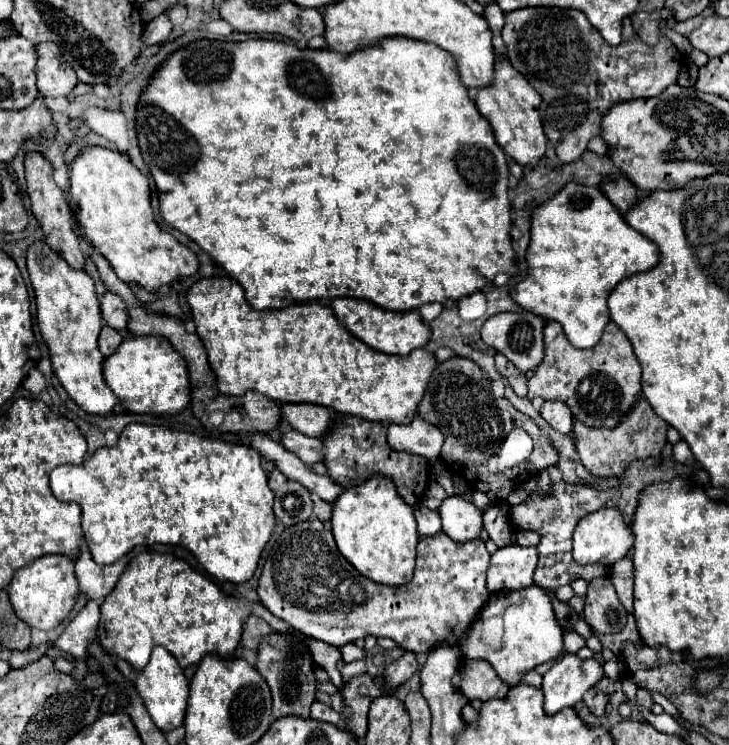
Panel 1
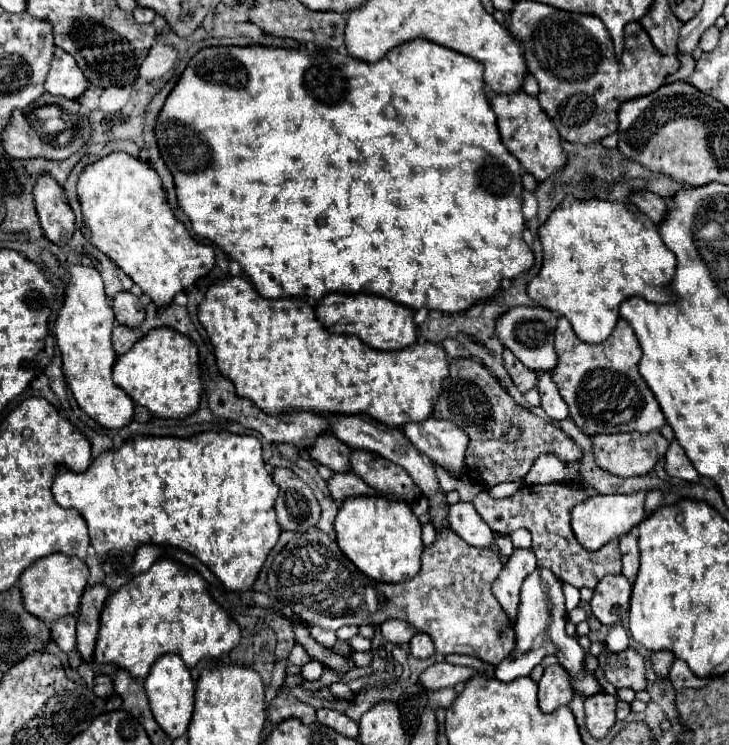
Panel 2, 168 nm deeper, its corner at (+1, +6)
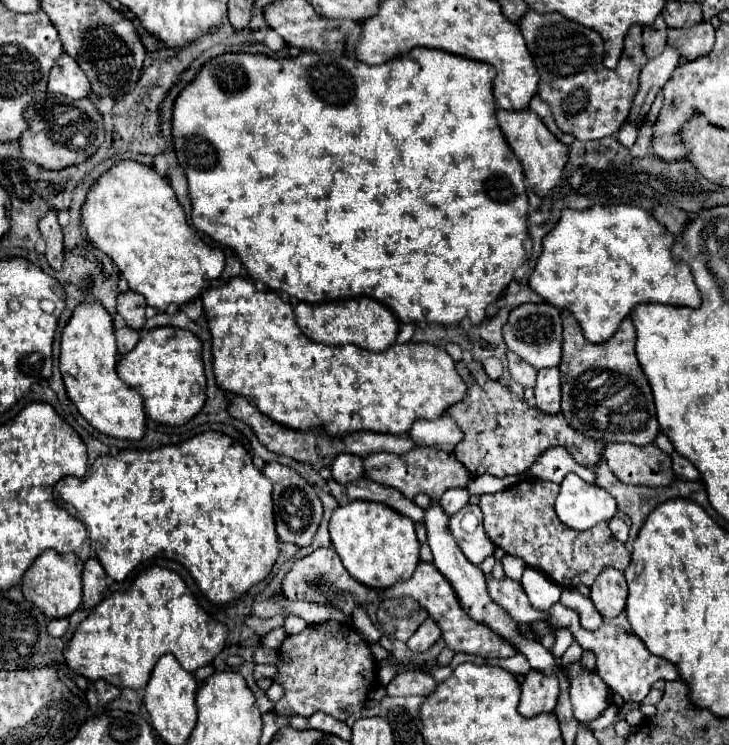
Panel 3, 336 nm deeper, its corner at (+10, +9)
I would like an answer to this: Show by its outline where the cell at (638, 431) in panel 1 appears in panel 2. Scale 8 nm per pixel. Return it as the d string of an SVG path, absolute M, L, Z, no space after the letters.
M617 433L617 435L595 435L593 437L593 451L597 457L597 463L617 475L617 477L643 477L651 473L661 457L665 457L669 447L669 441L659 433Z

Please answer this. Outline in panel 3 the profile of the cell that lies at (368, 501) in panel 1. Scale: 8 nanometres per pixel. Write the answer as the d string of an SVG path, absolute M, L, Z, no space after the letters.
M354 500L338 506L330 518L330 540L338 552L344 568L362 584L370 588L390 588L404 582L416 570L420 560L420 542L414 534L414 522L408 516L388 508L386 504L376 504L368 500Z

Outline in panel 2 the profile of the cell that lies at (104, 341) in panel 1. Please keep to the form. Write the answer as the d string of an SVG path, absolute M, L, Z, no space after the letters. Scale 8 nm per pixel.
M117 325L113 329L113 347L117 351L117 355L123 355L127 353L137 341L137 333L125 325Z

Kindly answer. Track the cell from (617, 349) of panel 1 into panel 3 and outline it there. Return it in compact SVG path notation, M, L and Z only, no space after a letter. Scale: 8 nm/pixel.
M562 312L562 326L564 326L564 342L562 342L562 362L560 362L560 382L562 382L562 414L568 420L568 424L582 432L588 438L600 440L600 442L634 442L634 444L650 444L654 442L660 426L656 422L656 410L652 392L648 386L648 380L638 364L638 358L634 354L634 342L636 332L628 318L622 320L616 334L602 342L602 344L590 344L582 332L580 326L574 322L574 316L570 312Z

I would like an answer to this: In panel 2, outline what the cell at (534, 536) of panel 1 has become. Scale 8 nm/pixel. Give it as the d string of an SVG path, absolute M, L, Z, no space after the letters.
M517 529L511 533L515 547L531 547L531 533L527 529Z

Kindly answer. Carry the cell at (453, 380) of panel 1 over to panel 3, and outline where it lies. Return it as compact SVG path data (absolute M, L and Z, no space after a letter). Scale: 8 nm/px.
M460 360L456 362L456 370L460 370L460 374L464 376L468 390L460 402L452 404L446 410L446 414L454 418L464 432L462 444L454 448L454 456L468 468L472 476L492 474L504 478L510 474L522 474L528 466L532 466L532 460L536 460L540 452L552 446L566 448L572 454L572 458L582 466L592 468L596 460L600 460L604 444L588 440L588 436L584 440L584 436L580 436L580 432L570 428L570 424L562 416L544 414L540 410L530 408L524 400L514 398L506 386L486 376L480 362L466 364Z

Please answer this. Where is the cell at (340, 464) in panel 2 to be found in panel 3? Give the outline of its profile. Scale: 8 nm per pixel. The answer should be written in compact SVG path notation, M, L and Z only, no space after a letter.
M346 452L336 454L328 468L332 472L332 478L338 480L340 484L346 484L348 480L354 480L356 476L362 476L362 472L364 472L362 464L360 464L360 456L346 454Z

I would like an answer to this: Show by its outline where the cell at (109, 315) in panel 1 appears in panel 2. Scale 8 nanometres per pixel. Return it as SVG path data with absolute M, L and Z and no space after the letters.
M121 291L121 293L115 295L113 311L115 311L117 323L127 325L131 329L139 327L143 323L143 319L145 319L145 307L143 307L141 299L135 297L129 291Z

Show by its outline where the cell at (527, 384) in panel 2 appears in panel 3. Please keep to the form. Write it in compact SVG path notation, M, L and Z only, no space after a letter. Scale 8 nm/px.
M508 352L506 354L508 358L508 370L510 370L510 376L514 382L522 384L524 388L534 388L534 382L536 382L536 368L532 368L530 364L526 364L524 360L520 360L514 352Z

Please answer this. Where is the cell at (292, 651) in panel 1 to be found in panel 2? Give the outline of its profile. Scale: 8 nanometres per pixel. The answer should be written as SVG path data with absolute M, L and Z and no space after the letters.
M281 693L269 707L269 719L273 725L279 725L285 719L299 719L303 725L311 725L315 721L315 709L287 693Z

